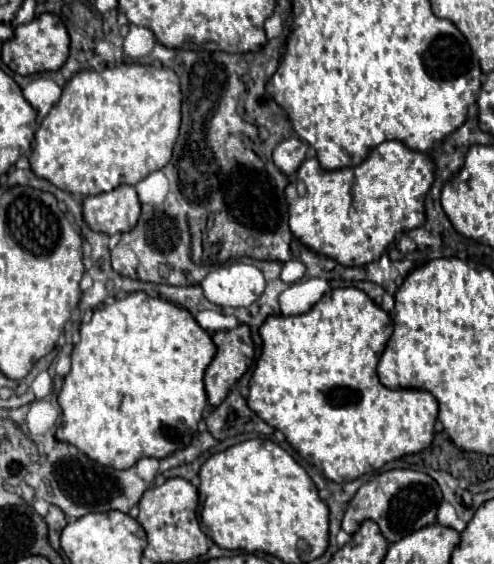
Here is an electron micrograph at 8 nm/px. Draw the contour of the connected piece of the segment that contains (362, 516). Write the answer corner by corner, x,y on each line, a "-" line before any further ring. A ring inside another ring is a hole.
406,468
388,470
388,472
378,474
374,480
362,484
362,488
356,492
356,496
350,500
346,508
342,530
348,534
354,534
364,520
374,520
380,526
384,538
390,544
394,544
400,538
428,524
434,524
440,502
442,502
440,486
428,474
418,472
418,470
406,470

